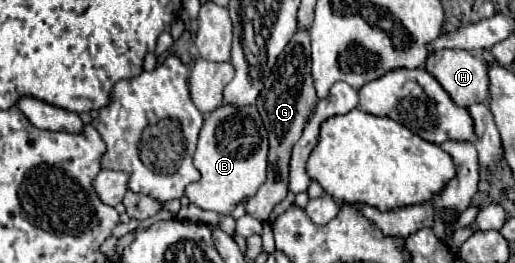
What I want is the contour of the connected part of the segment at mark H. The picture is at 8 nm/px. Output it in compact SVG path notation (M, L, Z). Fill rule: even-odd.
M445 48L429 54L425 70L443 86L443 90L451 96L451 100L457 106L469 108L469 104L477 104L477 100L481 100L481 104L489 102L489 72L487 72L487 62L483 58L477 58L467 50Z

